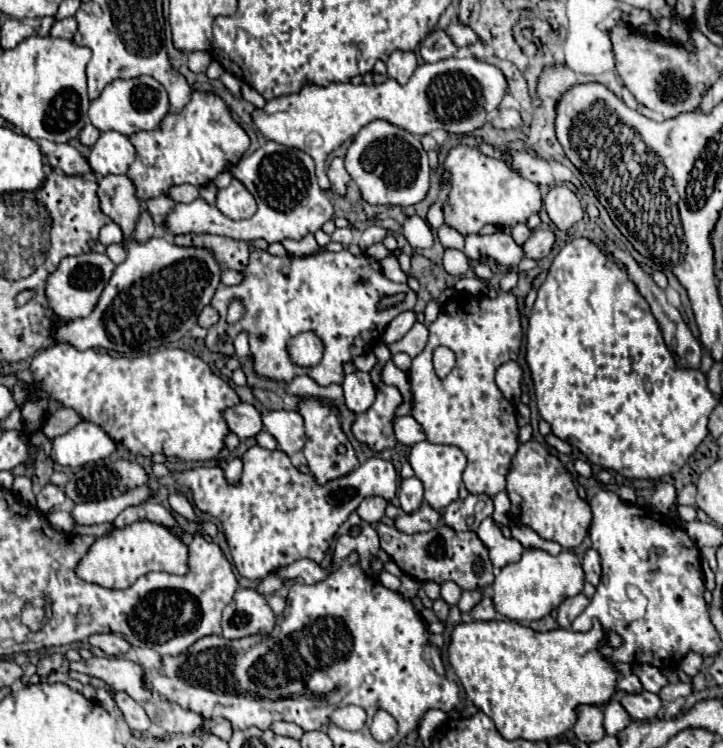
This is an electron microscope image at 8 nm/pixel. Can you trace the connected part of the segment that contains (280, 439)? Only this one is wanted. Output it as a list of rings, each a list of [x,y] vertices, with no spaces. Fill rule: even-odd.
[[[276,410],[276,412],[262,414],[262,424],[264,424],[264,430],[276,438],[278,448],[288,456],[304,448],[304,442],[306,442],[304,420],[296,410],[290,410],[290,412]]]

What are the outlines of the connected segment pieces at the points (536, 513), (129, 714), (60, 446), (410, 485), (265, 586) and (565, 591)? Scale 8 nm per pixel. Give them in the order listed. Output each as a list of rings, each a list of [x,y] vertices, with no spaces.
[[[536,440],[518,446],[506,474],[506,494],[512,504],[512,520],[532,528],[544,540],[554,540],[562,548],[576,548],[588,534],[592,522],[588,502],[578,496],[572,474],[562,462]]]
[[[114,692],[112,694],[114,702],[116,702],[116,708],[122,712],[126,724],[136,730],[136,732],[146,732],[150,728],[150,718],[146,716],[144,708],[136,702],[132,702],[132,698],[128,698],[128,694],[120,694],[120,692]]]
[[[80,422],[74,430],[50,440],[50,460],[64,468],[84,466],[108,458],[116,450],[116,442],[92,422]]]
[[[412,476],[412,478],[402,478],[400,488],[398,488],[398,500],[400,500],[400,508],[410,514],[412,510],[418,510],[424,502],[424,490],[422,490],[422,482]]]
[[[270,574],[268,578],[264,578],[262,582],[260,582],[260,586],[258,586],[258,590],[262,592],[262,594],[274,594],[276,590],[280,590],[284,586],[284,578],[280,578],[280,576],[274,576],[274,574]]]
[[[524,550],[522,558],[500,570],[492,584],[494,608],[516,622],[532,622],[556,610],[562,600],[580,594],[584,588],[582,564],[574,552],[564,550],[558,556],[550,556],[544,550]]]

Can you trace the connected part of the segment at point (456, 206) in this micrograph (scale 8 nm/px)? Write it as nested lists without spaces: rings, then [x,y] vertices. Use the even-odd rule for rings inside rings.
[[[458,144],[448,150],[442,162],[442,182],[450,182],[448,200],[444,202],[444,224],[458,230],[462,236],[476,234],[482,226],[514,226],[526,222],[542,208],[540,188],[508,168],[506,162],[488,158],[476,148]]]

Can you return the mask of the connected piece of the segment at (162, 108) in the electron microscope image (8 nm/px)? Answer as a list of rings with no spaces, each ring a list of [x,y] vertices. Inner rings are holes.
[[[138,76],[132,80],[116,80],[104,88],[100,98],[90,104],[88,118],[100,130],[116,130],[124,136],[130,136],[140,130],[156,130],[162,118],[168,114],[170,102],[164,86],[150,76]]]

